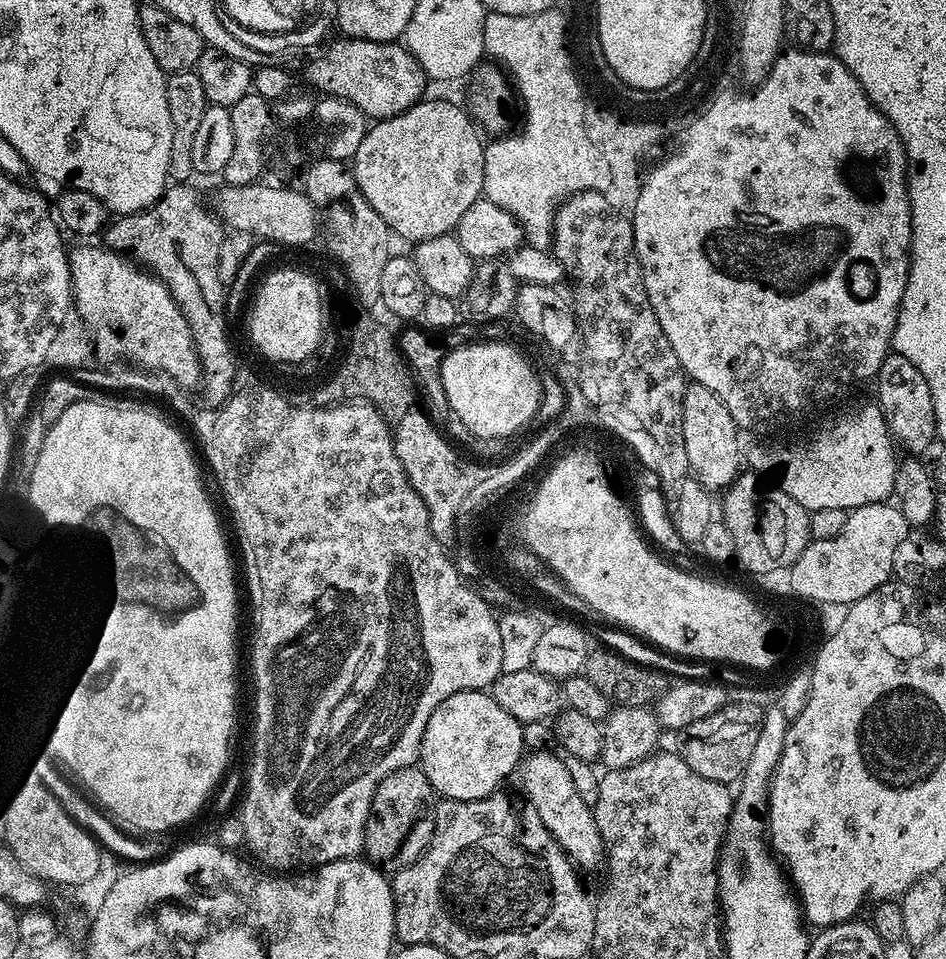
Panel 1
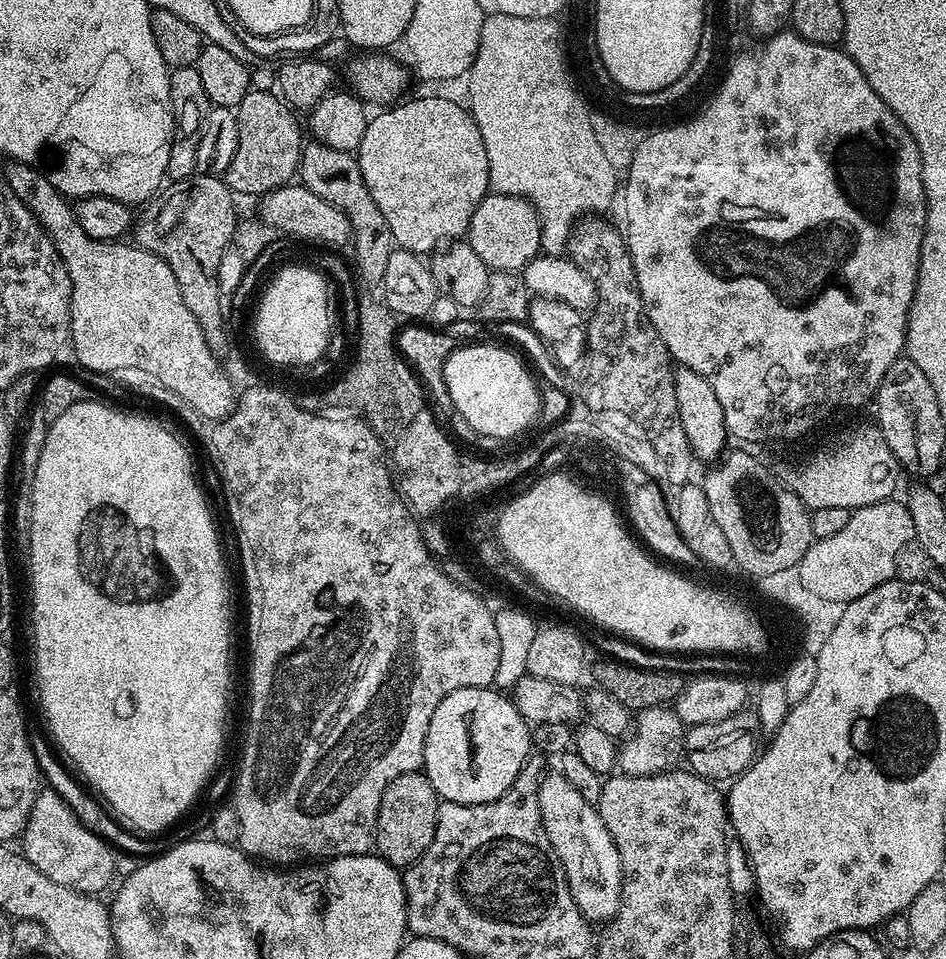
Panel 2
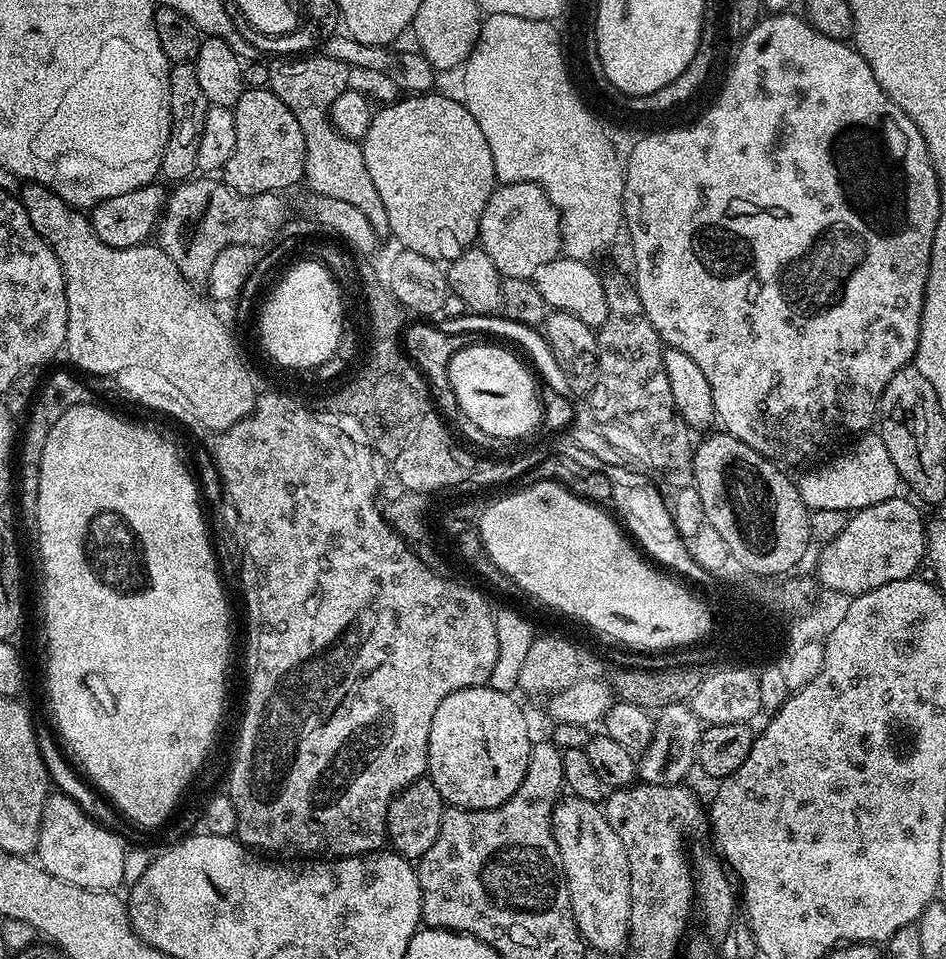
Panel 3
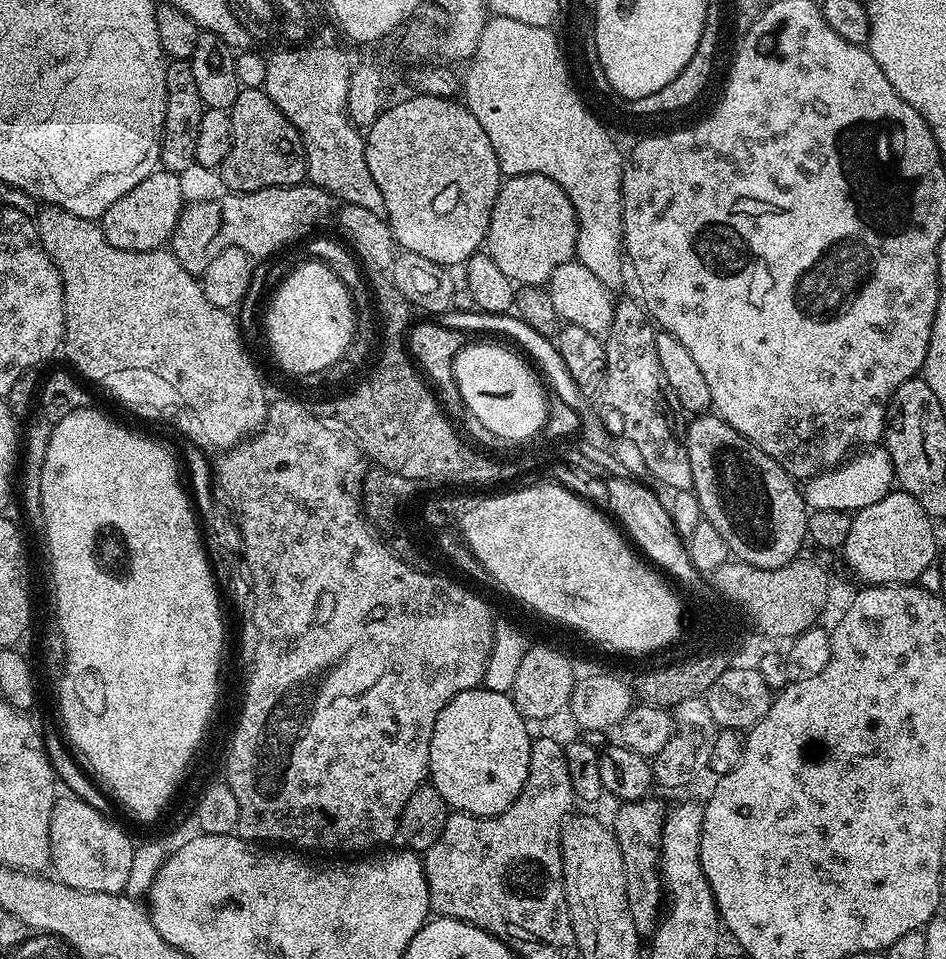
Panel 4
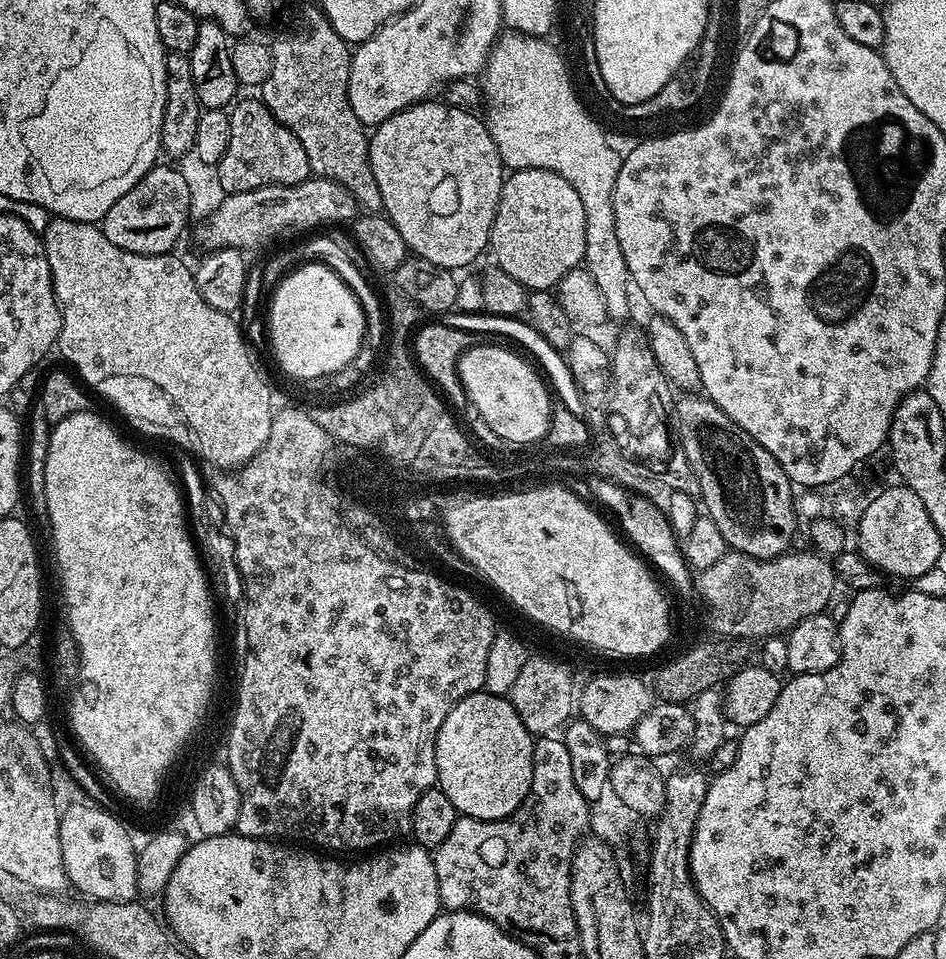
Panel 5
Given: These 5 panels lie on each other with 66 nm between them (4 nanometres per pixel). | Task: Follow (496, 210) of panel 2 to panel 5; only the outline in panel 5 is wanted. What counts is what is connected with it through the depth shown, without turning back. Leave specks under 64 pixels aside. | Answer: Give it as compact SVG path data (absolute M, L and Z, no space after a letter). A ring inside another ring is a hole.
M541 168L515 169L505 179L502 186L502 194L498 202L498 210L494 214L494 226L488 243L490 245L490 256L492 252L493 258L496 259L493 260L495 267L500 268L506 274L510 274L510 278L517 280L522 287L538 292L555 289L564 275L583 265L584 255L586 254L586 210L582 210L582 198L578 198L578 190L574 190L574 186L570 186L570 182L566 182L566 178L562 178L562 174L554 174L550 170L542 170Z

